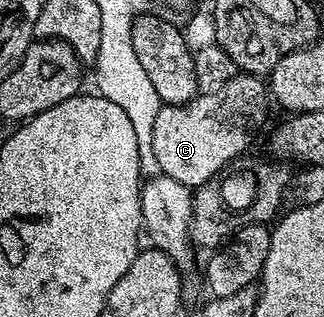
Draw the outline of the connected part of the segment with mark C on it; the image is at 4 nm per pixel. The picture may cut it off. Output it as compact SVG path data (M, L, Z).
M237 73L215 92L199 94L181 106L160 106L153 123L153 155L160 174L192 189L210 182L248 147L251 137L262 127L267 117L267 99L269 103L269 89L260 76Z

